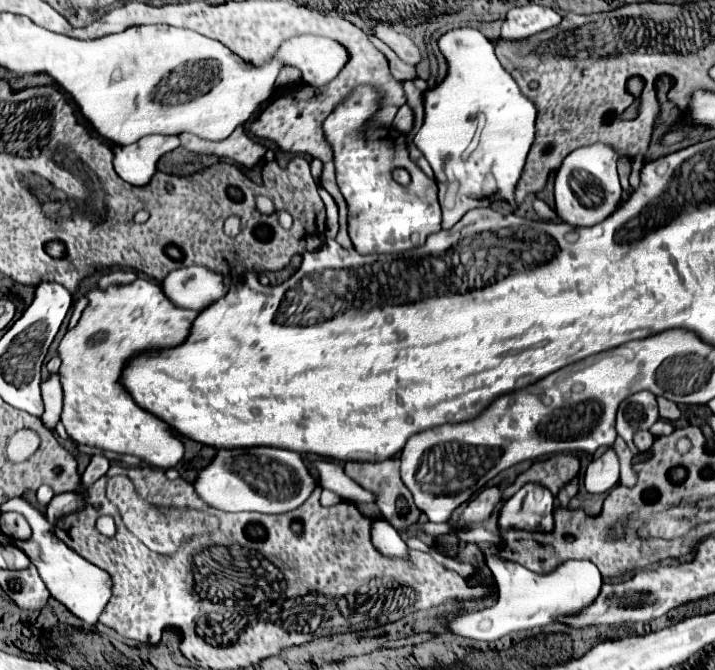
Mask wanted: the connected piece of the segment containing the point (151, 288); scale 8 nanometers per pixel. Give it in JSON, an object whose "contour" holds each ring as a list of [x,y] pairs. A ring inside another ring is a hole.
{"contour":[[[135,279],[129,285],[111,285],[107,289],[91,289],[89,291],[89,305],[83,311],[79,323],[65,333],[58,346],[58,355],[61,357],[61,385],[63,385],[63,411],[61,411],[61,423],[65,425],[67,435],[83,445],[97,447],[103,451],[115,451],[115,453],[129,453],[137,455],[141,461],[145,461],[151,467],[169,469],[175,467],[183,457],[183,441],[175,429],[169,427],[169,423],[161,421],[153,413],[137,407],[133,397],[125,391],[125,387],[119,383],[121,373],[127,365],[127,361],[143,351],[161,351],[171,349],[175,345],[181,345],[191,331],[191,325],[199,311],[181,309],[173,305],[161,291],[159,283],[149,279]]]}

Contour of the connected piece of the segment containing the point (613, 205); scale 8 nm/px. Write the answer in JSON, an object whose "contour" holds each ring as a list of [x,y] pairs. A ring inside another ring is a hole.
{"contour":[[[603,143],[579,147],[571,151],[561,167],[555,173],[555,210],[561,221],[569,225],[595,225],[603,219],[607,219],[609,213],[617,209],[617,203],[621,201],[621,185],[617,177],[617,161],[619,155]],[[577,171],[581,173],[581,179],[577,179]],[[570,179],[577,179],[577,187],[570,187]]]}

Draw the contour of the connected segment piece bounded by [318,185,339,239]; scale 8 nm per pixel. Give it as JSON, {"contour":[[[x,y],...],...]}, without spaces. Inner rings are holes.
{"contour":[[[320,185],[318,187],[318,192],[326,209],[325,237],[334,239],[339,231],[338,206],[335,201],[333,201],[333,197]]]}

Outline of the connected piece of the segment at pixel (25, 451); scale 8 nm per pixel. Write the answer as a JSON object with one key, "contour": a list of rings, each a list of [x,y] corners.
{"contour":[[[21,429],[9,439],[7,457],[11,461],[23,461],[29,455],[33,455],[37,447],[39,447],[39,435],[35,435],[35,431],[31,429]]]}

